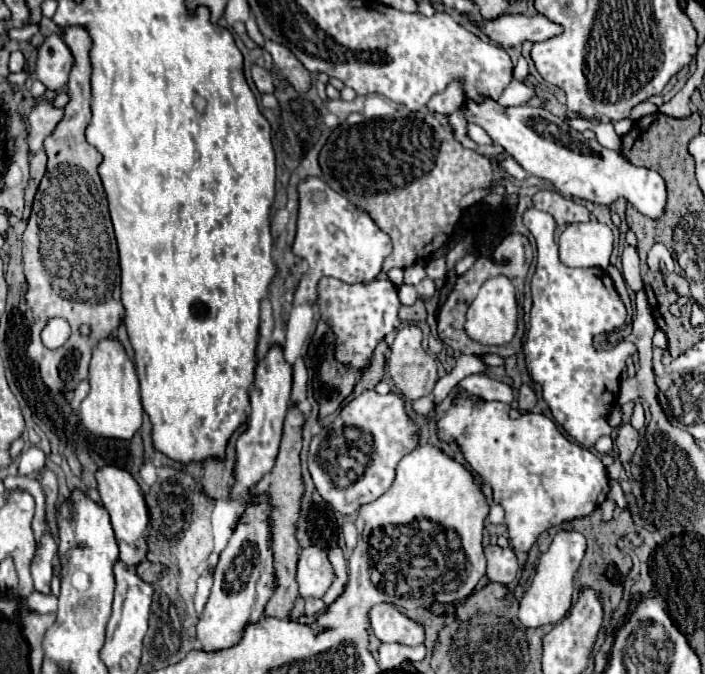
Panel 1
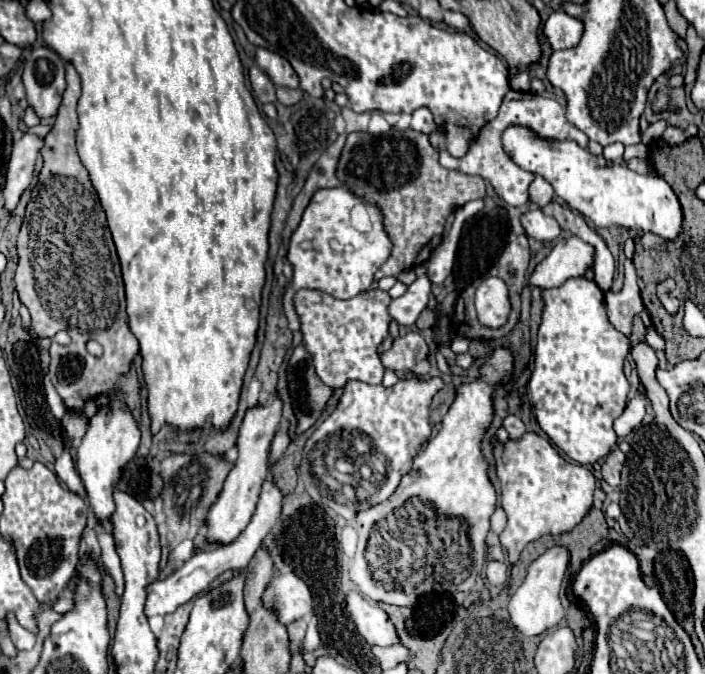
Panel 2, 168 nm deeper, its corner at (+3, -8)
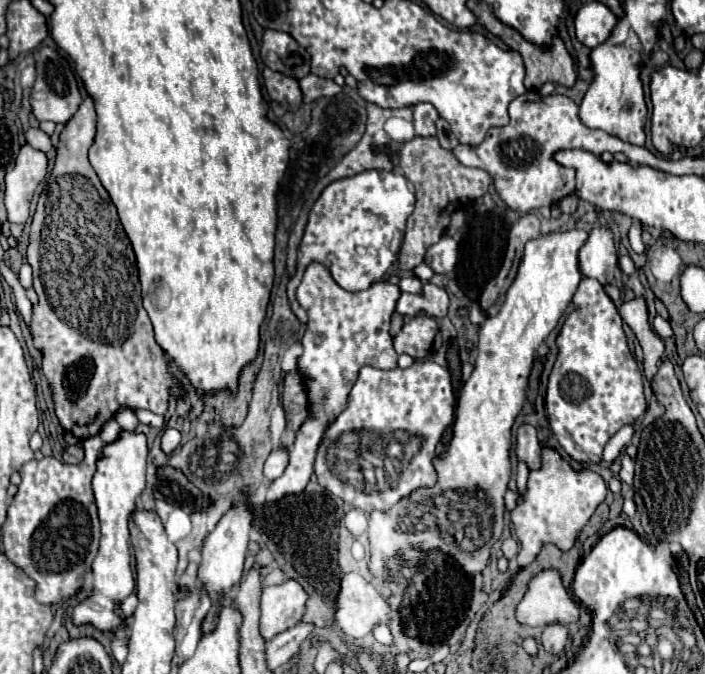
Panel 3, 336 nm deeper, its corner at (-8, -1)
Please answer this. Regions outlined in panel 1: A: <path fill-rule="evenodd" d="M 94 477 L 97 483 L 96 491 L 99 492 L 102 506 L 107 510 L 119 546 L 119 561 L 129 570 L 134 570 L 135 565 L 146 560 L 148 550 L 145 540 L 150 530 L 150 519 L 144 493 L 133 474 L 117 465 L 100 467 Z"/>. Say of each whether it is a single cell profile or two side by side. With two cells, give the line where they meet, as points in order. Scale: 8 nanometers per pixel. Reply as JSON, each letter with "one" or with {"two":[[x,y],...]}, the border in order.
{"A":"one"}

